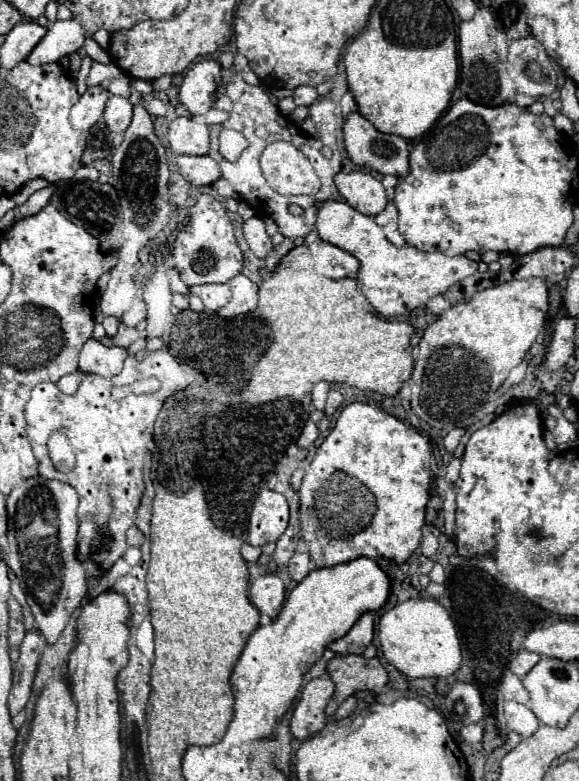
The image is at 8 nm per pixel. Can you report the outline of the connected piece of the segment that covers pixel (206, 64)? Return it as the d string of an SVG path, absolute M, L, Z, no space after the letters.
M204 60L194 64L180 86L180 104L192 114L200 116L214 108L216 88L220 82L220 64L214 60Z

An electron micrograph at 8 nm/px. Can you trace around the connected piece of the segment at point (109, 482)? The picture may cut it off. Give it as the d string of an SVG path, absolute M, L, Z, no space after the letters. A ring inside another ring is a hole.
M160 350L160 352L150 352L148 358L144 362L134 362L134 368L140 368L140 380L156 380L160 382L160 388L156 392L146 392L146 394L112 394L112 390L122 384L128 384L126 376L112 378L112 380L102 380L102 378L94 378L94 376L86 376L84 382L80 384L80 388L74 394L64 394L60 392L60 388L54 382L40 382L34 390L32 396L28 400L26 406L26 422L28 422L28 440L34 452L34 458L38 460L38 474L42 478L48 480L60 480L60 472L54 470L48 452L46 452L46 440L48 434L62 428L68 438L72 440L72 446L76 450L76 468L72 472L68 472L64 476L64 480L76 488L78 496L80 496L80 506L78 506L78 546L76 546L76 558L78 562L86 564L94 564L98 568L98 576L106 574L110 566L114 566L126 552L128 542L126 542L126 532L134 526L134 512L140 508L142 504L142 496L144 496L144 480L142 480L142 464L144 464L144 456L146 456L146 444L152 440L154 434L154 420L158 416L158 412L162 410L164 402L174 396L176 392L184 392L188 386L194 384L194 374L182 366L168 350ZM100 490L108 492L110 498L110 518L106 520L106 524L98 522L98 508L96 508L96 498L100 494Z

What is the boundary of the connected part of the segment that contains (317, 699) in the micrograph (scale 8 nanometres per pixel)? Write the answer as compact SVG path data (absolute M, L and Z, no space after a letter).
M316 678L303 688L290 720L290 732L294 739L304 741L308 736L324 730L324 708L334 692L336 686L330 678Z

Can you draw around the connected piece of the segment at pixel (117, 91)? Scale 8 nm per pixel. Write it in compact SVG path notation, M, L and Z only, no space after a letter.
M120 76L120 78L114 78L108 86L110 94L114 96L122 96L122 98L130 98L132 94L132 80L128 76Z

